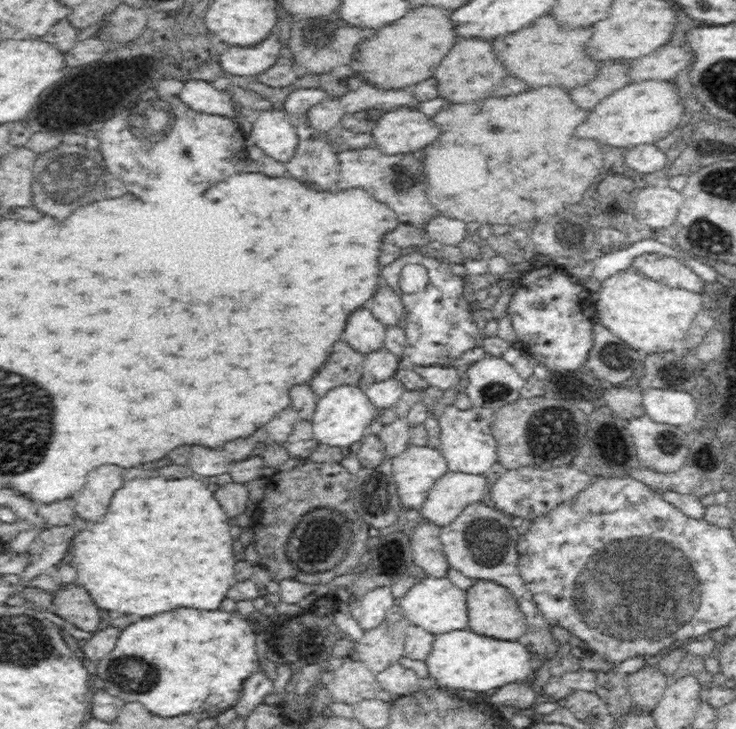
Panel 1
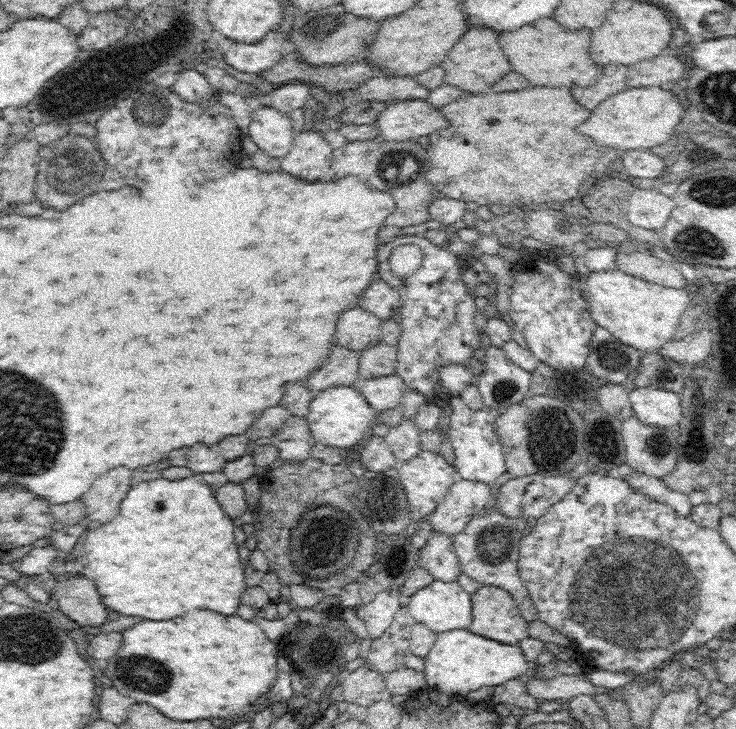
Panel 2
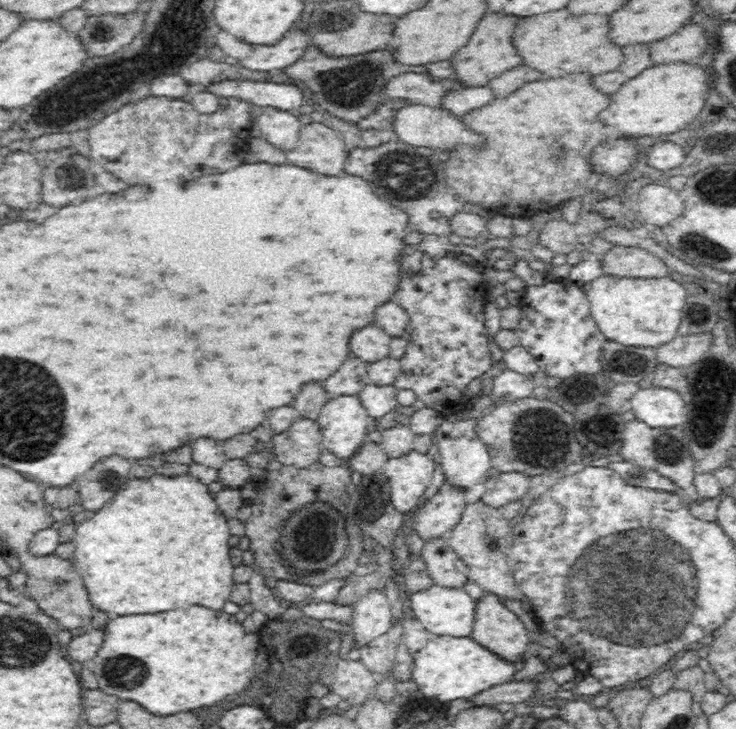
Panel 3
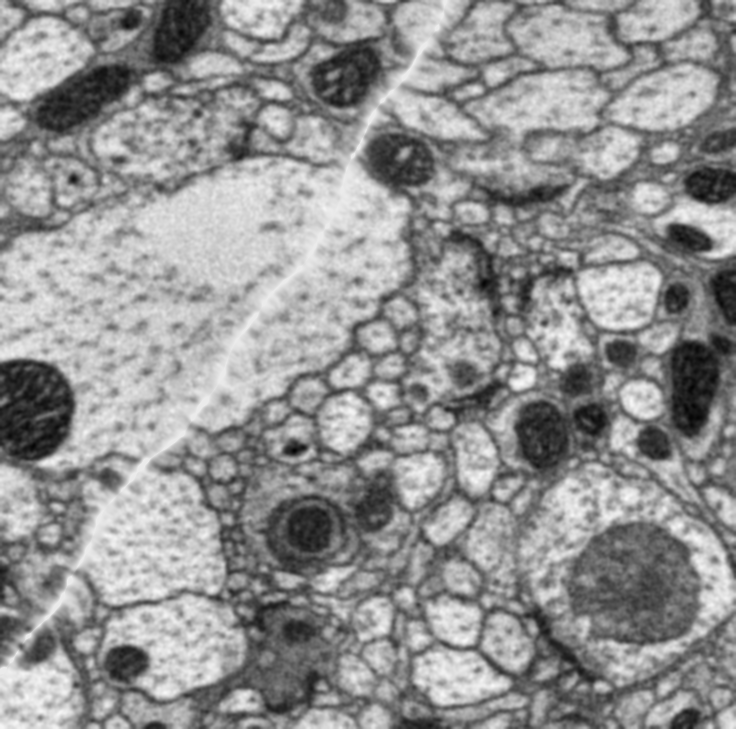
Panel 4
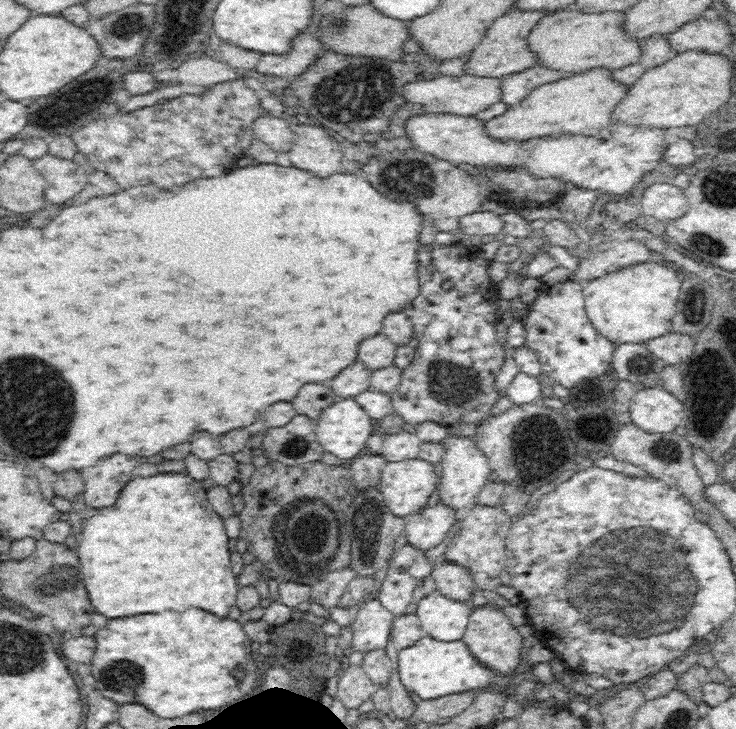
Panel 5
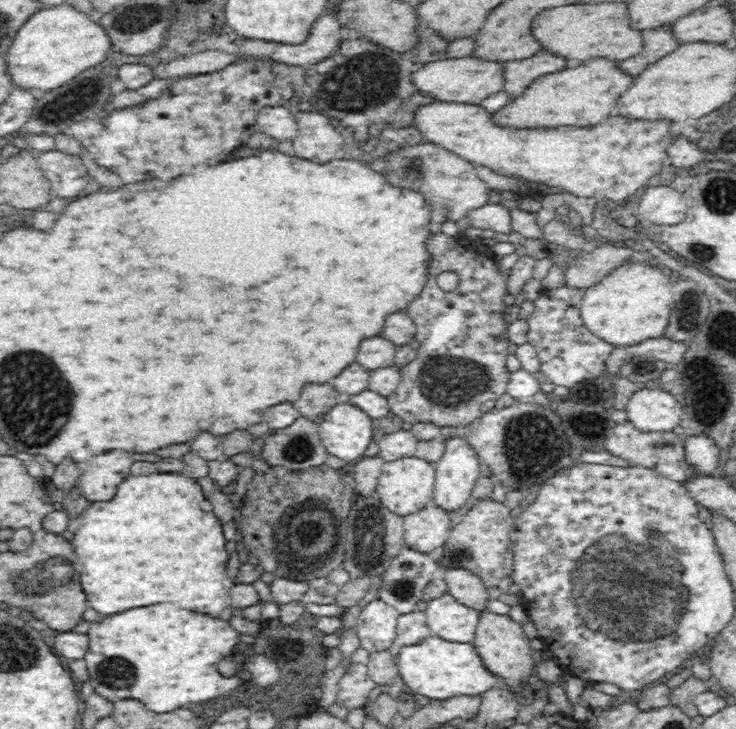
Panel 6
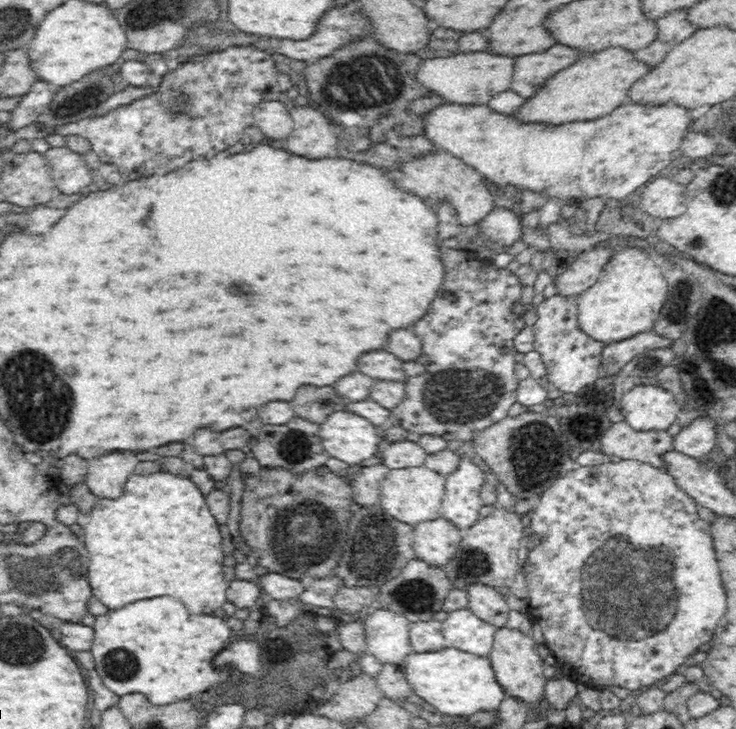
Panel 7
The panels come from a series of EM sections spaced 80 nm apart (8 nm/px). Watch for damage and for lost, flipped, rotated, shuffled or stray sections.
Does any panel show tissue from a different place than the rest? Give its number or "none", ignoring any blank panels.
none

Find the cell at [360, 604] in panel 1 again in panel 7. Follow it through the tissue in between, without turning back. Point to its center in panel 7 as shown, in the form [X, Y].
[388, 632]

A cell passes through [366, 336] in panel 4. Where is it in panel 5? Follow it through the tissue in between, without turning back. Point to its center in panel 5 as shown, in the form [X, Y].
[379, 352]

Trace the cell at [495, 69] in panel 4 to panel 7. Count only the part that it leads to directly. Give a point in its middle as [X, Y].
[530, 72]

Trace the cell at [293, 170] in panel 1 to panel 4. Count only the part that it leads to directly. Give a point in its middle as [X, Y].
[314, 140]

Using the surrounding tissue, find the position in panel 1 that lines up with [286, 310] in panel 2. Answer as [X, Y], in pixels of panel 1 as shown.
[298, 311]

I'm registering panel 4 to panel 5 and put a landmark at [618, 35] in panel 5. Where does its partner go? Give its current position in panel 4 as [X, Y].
[613, 33]

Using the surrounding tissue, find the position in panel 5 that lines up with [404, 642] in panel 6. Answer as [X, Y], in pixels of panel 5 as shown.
[398, 643]

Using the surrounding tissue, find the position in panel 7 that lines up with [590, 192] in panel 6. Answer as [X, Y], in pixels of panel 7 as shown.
[592, 191]

